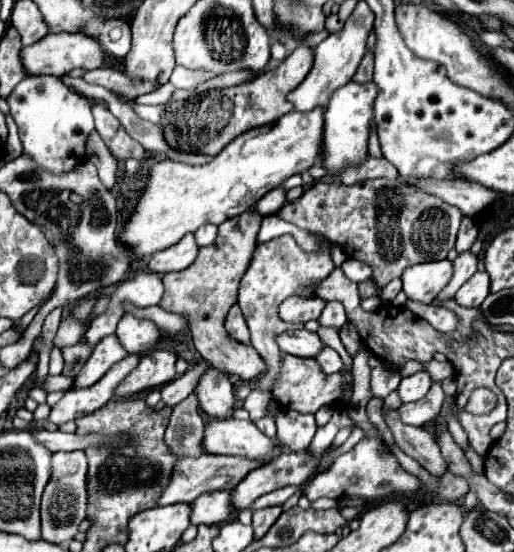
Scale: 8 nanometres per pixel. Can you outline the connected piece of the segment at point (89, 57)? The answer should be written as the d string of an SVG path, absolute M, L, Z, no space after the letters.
M49 33L41 41L29 45L29 47L23 47L21 59L23 59L25 71L29 75L55 75L55 77L61 77L67 71L77 69L77 67L81 67L81 69L101 67L103 61L105 61L105 53L103 53L101 45L89 35L81 35L81 33L77 33L77 35L73 35L73 33Z

